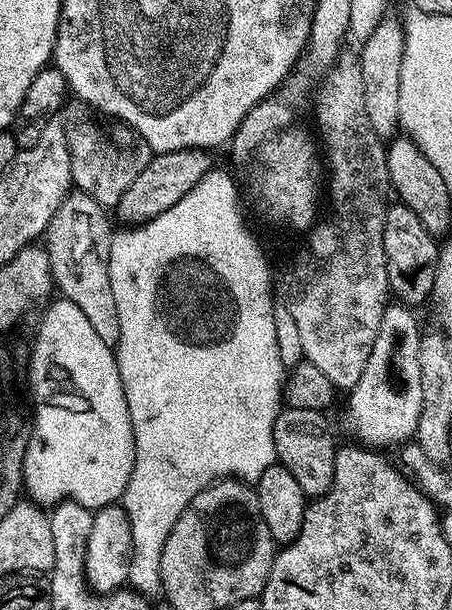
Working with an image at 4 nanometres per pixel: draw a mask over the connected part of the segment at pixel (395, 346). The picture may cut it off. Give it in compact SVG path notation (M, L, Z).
M387 305L380 320L380 332L376 332L376 340L368 356L368 364L364 364L364 376L356 380L354 389L348 394L355 432L363 438L359 438L363 443L376 448L413 439L418 433L422 407L418 318L409 305L395 305Z

